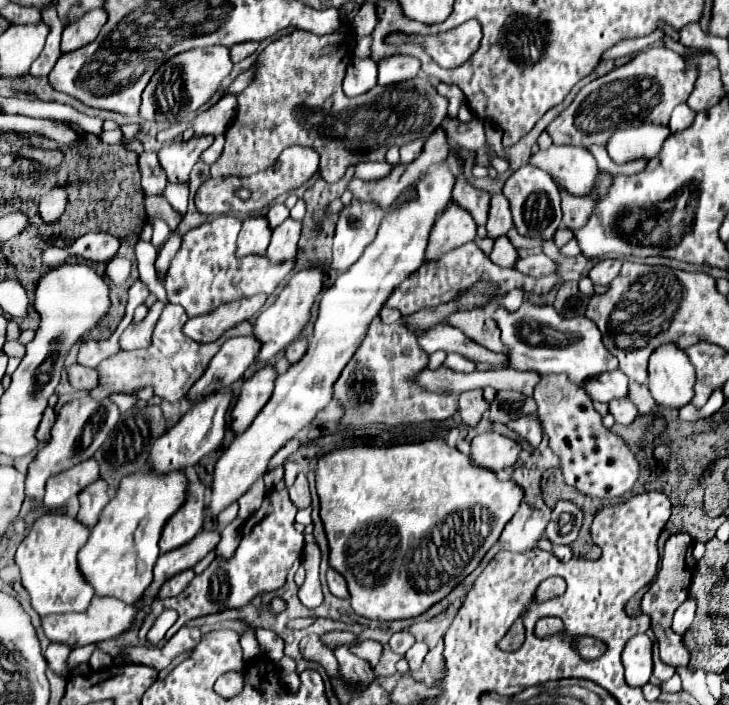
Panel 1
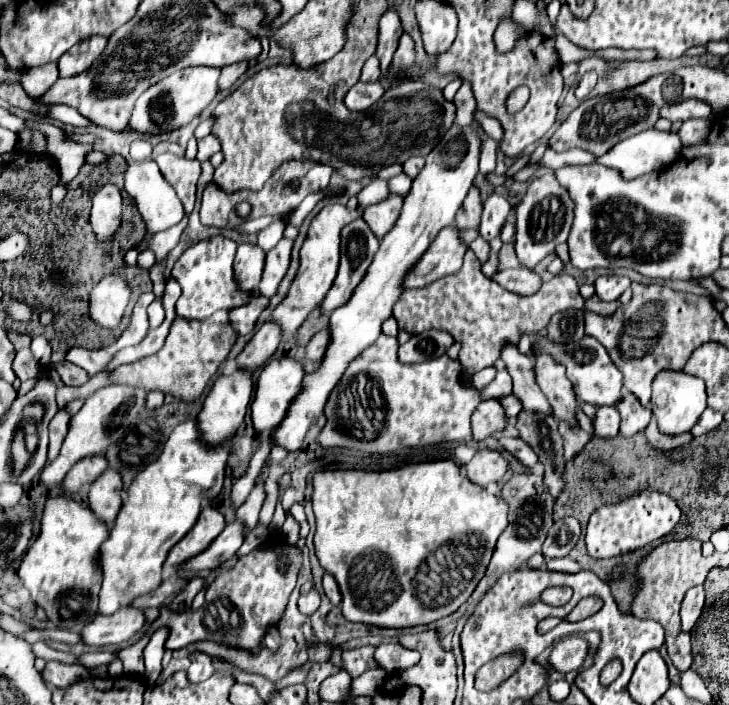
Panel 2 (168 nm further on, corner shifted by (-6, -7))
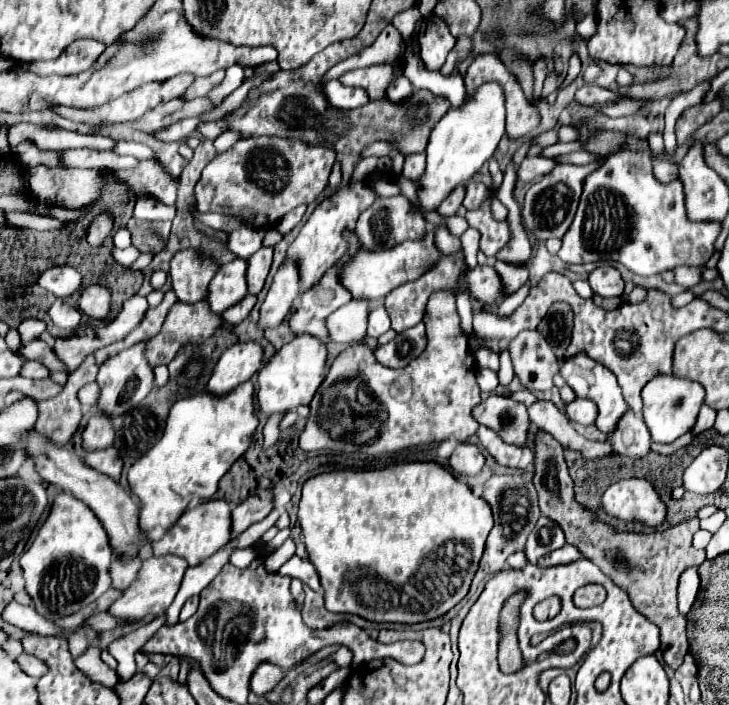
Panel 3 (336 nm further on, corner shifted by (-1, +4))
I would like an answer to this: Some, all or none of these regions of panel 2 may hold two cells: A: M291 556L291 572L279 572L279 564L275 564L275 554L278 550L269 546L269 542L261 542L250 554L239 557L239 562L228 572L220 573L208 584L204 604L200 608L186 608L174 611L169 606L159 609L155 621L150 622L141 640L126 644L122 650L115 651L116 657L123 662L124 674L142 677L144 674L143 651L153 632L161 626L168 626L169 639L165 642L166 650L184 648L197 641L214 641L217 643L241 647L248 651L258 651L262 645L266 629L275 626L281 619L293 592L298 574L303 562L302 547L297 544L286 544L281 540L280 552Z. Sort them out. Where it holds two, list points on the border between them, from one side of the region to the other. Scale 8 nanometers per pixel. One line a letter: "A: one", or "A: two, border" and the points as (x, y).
A: one

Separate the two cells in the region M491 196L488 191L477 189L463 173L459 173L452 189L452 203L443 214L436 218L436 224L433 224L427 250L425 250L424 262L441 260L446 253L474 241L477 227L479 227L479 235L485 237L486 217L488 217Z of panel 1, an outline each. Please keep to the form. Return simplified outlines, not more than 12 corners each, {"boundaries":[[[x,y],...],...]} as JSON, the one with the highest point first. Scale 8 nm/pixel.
{"boundaries":[[[459,173],[452,203],[460,205],[485,237],[491,194]],[[451,203],[436,218],[424,262],[476,239],[469,212]]]}

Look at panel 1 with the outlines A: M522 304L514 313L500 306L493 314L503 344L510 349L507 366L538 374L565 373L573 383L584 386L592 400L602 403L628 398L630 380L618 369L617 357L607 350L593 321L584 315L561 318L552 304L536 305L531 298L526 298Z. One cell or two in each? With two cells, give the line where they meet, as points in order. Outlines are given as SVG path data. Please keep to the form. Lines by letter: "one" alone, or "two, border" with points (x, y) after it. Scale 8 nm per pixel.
A: two, border (617, 369), (594, 376), (584, 385)

